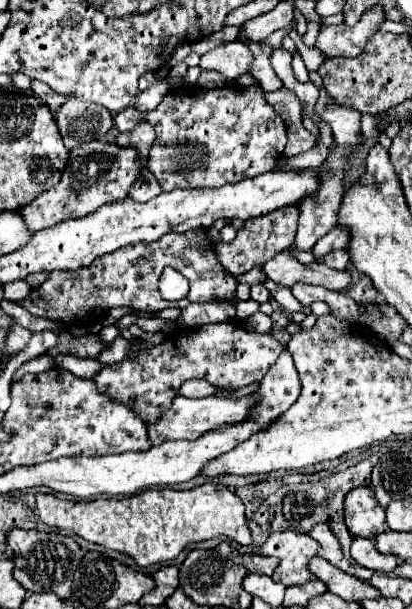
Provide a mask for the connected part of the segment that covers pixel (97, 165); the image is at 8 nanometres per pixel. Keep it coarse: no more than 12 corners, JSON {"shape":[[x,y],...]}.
{"shape":[[87,142],[59,184],[17,208],[27,230],[125,198],[143,172],[133,148]]}

